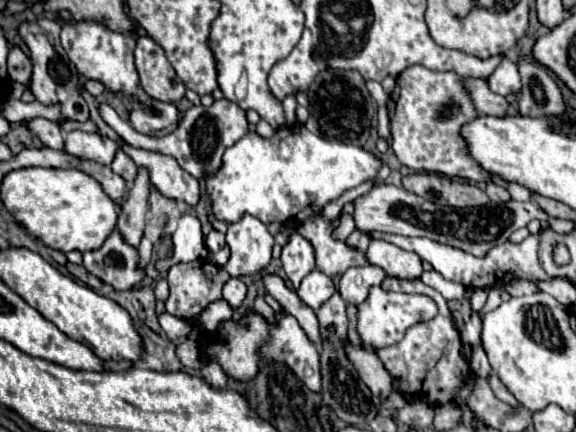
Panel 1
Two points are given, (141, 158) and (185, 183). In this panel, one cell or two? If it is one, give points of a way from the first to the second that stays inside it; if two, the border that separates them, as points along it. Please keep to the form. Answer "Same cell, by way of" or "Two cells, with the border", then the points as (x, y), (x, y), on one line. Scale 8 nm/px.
Same cell, by way of (174, 173)

